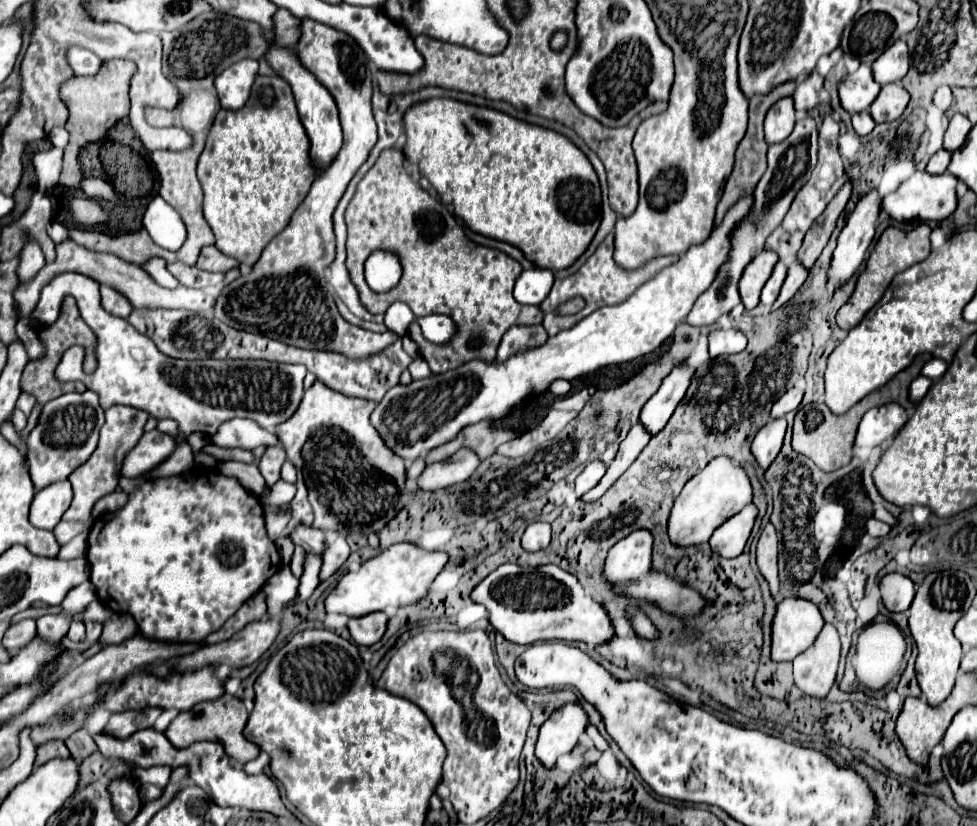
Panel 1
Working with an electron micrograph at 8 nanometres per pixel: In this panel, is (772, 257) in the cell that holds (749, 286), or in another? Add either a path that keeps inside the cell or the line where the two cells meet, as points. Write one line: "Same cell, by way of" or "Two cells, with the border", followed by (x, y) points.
Same cell, by way of (760, 273)

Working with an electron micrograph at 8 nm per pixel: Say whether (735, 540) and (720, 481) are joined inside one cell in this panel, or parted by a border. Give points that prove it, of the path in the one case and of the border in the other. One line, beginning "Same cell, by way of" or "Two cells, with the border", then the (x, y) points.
Two cells, with the border (709, 542), (714, 530), (717, 530), (718, 526), (721, 526), (726, 520), (734, 516), (735, 513), (741, 512), (742, 508), (752, 503)

